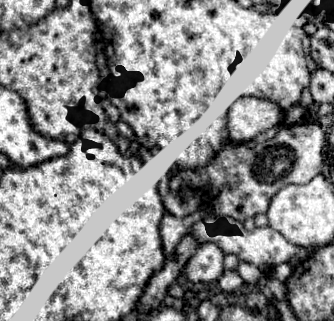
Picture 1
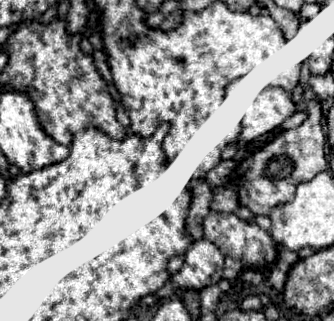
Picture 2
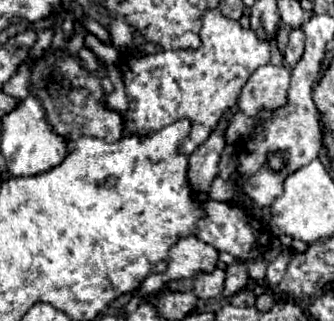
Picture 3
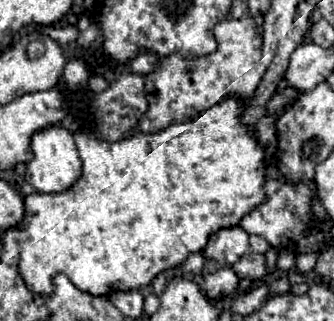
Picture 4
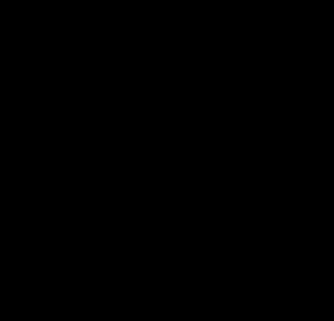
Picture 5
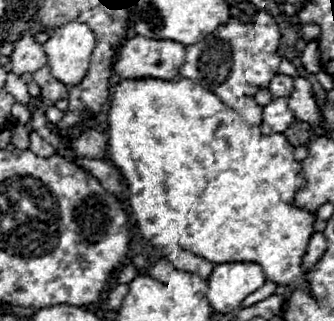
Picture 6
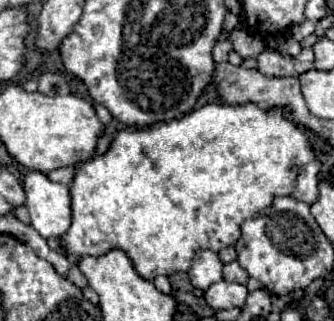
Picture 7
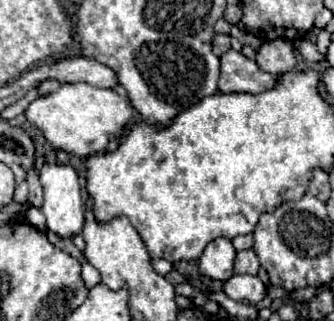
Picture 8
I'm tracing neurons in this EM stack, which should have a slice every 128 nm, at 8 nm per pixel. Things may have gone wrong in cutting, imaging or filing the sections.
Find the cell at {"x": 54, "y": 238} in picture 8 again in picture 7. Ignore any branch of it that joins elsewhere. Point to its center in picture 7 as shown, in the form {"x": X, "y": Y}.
{"x": 75, "y": 275}

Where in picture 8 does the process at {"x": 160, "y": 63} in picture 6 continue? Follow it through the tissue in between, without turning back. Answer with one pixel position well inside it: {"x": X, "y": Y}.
{"x": 319, "y": 187}

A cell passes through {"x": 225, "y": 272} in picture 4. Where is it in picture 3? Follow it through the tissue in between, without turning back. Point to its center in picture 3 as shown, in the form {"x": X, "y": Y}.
{"x": 173, "y": 306}

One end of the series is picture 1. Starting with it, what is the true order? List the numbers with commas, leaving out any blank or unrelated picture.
1, 2, 3, 4, 6, 7, 8

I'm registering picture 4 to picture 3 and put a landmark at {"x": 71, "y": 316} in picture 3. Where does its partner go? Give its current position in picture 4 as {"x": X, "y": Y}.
{"x": 107, "y": 300}

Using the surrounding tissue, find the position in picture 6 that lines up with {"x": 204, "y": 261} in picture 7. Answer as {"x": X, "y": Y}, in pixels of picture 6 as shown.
{"x": 271, "y": 116}

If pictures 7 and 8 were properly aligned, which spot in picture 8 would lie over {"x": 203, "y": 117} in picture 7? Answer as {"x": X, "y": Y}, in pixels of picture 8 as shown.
{"x": 218, "y": 104}

